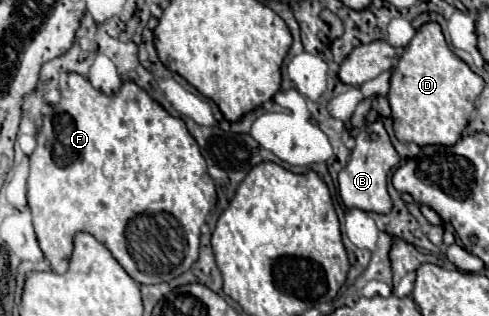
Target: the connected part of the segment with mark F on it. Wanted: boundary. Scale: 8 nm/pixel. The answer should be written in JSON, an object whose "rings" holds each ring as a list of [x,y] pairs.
{"rings":[[[69,72],[67,88],[61,90],[61,100],[51,106],[51,116],[43,116],[43,124],[41,124],[41,128],[37,132],[37,148],[29,156],[27,200],[29,200],[31,214],[33,214],[33,228],[35,228],[39,246],[41,246],[45,258],[49,260],[51,268],[57,274],[63,274],[67,270],[69,258],[71,258],[71,250],[73,250],[73,236],[75,236],[75,232],[83,230],[83,232],[93,234],[99,242],[103,242],[103,246],[113,254],[113,258],[123,266],[123,270],[137,284],[159,284],[159,282],[169,282],[169,280],[181,276],[197,260],[197,254],[199,254],[199,234],[201,234],[199,230],[201,230],[201,224],[205,222],[205,216],[213,208],[213,204],[217,200],[217,194],[215,194],[215,184],[213,184],[213,180],[207,174],[207,164],[205,164],[205,160],[203,160],[203,156],[199,152],[199,146],[197,146],[195,138],[189,134],[189,130],[187,130],[187,126],[185,126],[185,122],[181,118],[175,118],[175,116],[167,114],[135,82],[123,82],[119,92],[107,96],[101,90],[93,88],[93,84],[85,76],[81,76],[77,72]]]}

